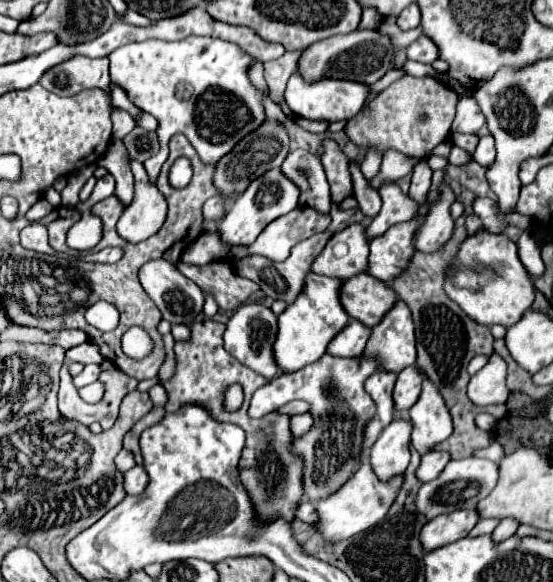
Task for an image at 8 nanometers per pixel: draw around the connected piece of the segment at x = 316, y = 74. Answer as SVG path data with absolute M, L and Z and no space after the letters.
M357 29L355 33L347 33L343 37L329 37L329 39L323 39L307 47L297 61L297 71L307 83L313 83L325 77L327 79L349 79L357 83L375 83L391 69L393 53L395 51L393 51L389 37L381 35L379 31Z

